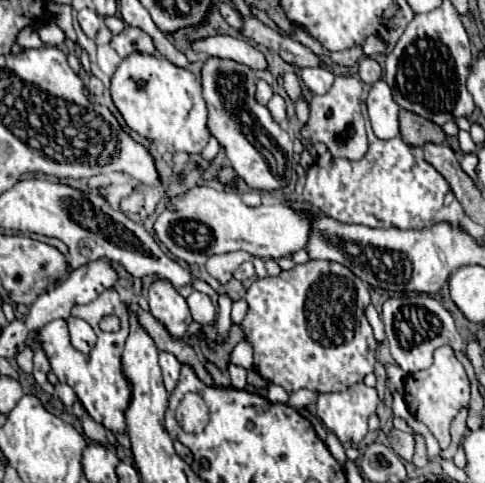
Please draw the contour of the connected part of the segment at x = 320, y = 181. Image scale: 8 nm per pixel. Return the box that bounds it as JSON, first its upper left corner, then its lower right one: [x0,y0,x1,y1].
[302,104,450,228]

